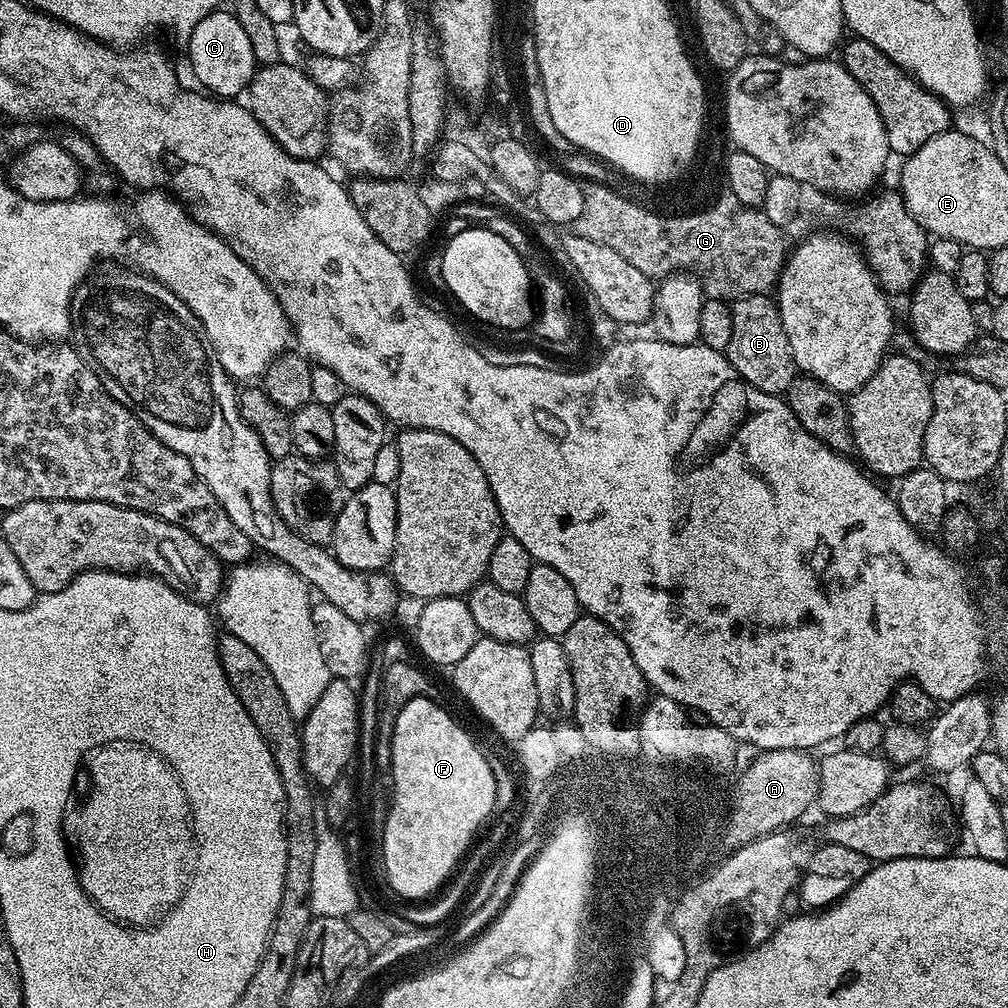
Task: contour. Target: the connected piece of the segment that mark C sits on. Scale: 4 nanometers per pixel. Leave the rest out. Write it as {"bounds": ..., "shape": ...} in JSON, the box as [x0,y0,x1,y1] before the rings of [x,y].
{"bounds":[186,10,258,98],"shape":[[[228,10],[212,12],[186,37],[188,60],[192,63],[192,72],[205,93],[216,98],[236,98],[249,87],[258,65],[254,50],[250,50],[250,38],[238,22],[238,18]]]}

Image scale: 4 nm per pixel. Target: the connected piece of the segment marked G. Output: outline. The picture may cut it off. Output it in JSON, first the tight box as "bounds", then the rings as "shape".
{"bounds":[574,184,790,302],"shape":[[[604,184],[587,185],[584,188],[584,209],[576,219],[574,228],[586,238],[601,240],[606,246],[618,250],[626,262],[632,263],[642,274],[653,278],[670,276],[681,270],[691,270],[702,281],[704,295],[710,300],[731,302],[741,296],[762,296],[771,293],[779,285],[780,272],[790,251],[790,243],[784,237],[785,229],[775,224],[760,208],[747,208],[731,194],[720,194],[719,204],[699,210],[688,210],[685,216],[659,216],[624,196],[619,196]]]}

